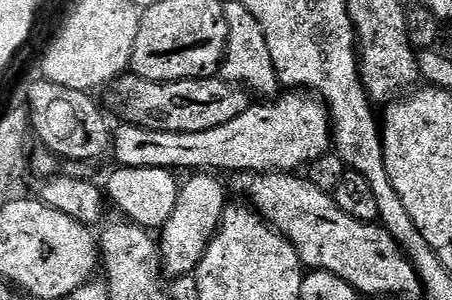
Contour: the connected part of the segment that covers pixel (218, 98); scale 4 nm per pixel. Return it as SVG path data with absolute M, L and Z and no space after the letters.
M126 72L113 83L112 89L114 89L114 106L122 113L123 123L160 132L208 132L208 128L220 128L220 124L236 120L240 112L244 112L252 105L251 95L243 87L233 82L226 82L220 76L181 79L179 82L153 82Z

